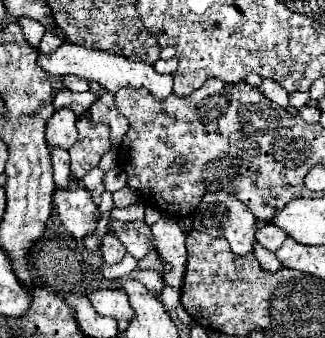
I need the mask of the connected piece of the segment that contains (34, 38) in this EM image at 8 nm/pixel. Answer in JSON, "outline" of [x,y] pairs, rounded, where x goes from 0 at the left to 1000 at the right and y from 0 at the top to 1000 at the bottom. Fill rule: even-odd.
{"outline":[[[80,47],[55,53],[55,71],[68,77],[74,112],[86,118],[86,130],[105,136],[105,142],[117,142],[123,112],[129,112],[129,101],[142,95],[142,83],[135,83],[123,65],[111,65],[111,59],[98,59],[98,53],[80,53]]]}

